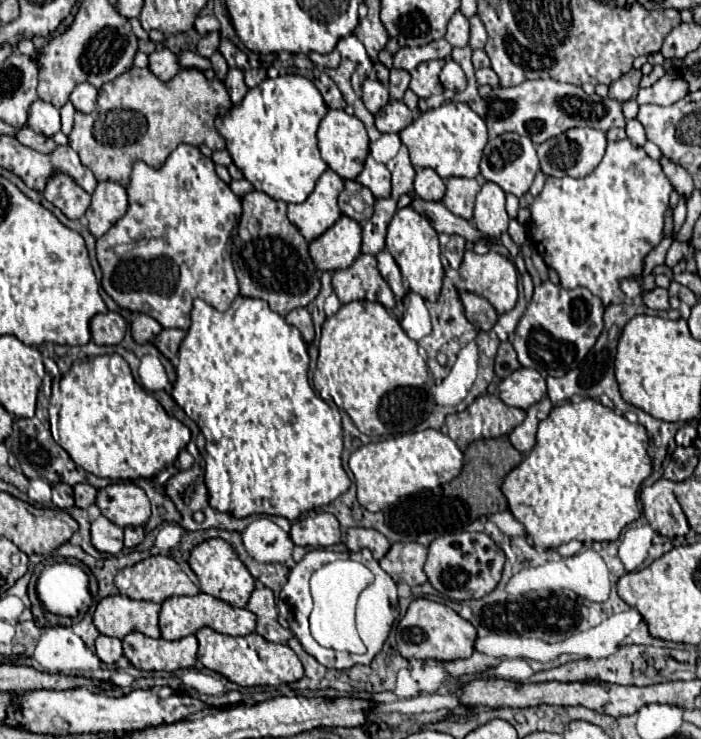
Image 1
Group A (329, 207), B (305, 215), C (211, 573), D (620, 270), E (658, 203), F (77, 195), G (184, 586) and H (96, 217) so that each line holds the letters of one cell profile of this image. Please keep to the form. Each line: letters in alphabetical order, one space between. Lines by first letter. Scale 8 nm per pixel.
A B
C
D E
F
G
H

